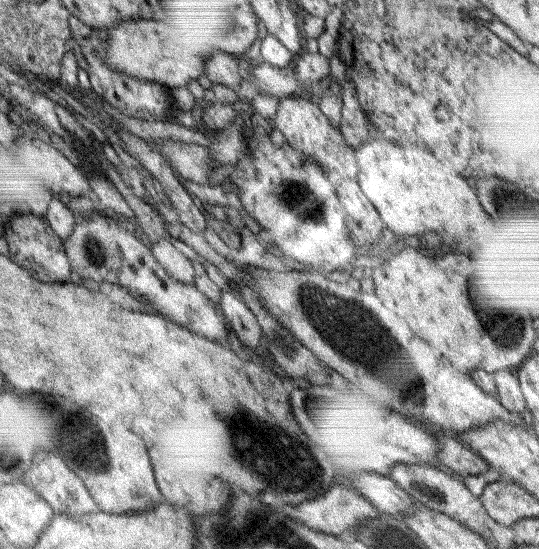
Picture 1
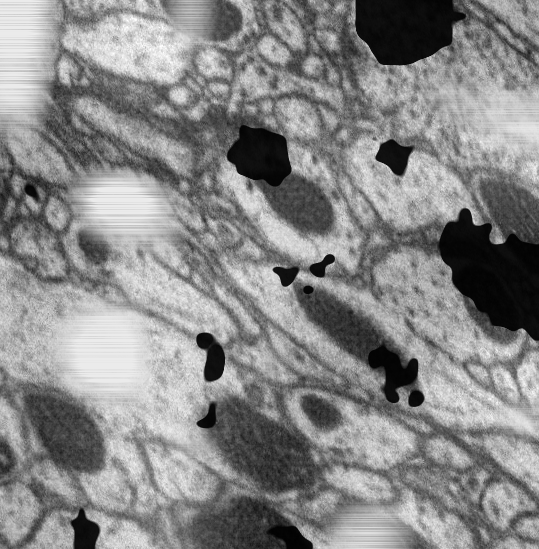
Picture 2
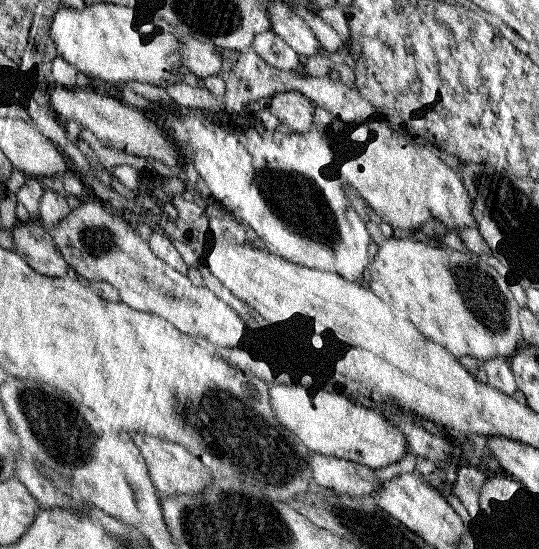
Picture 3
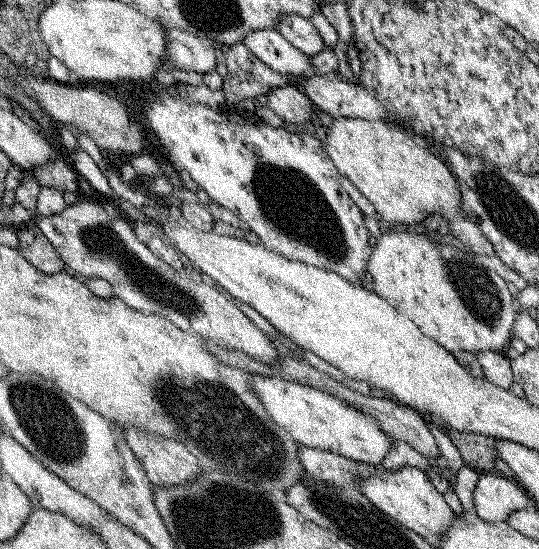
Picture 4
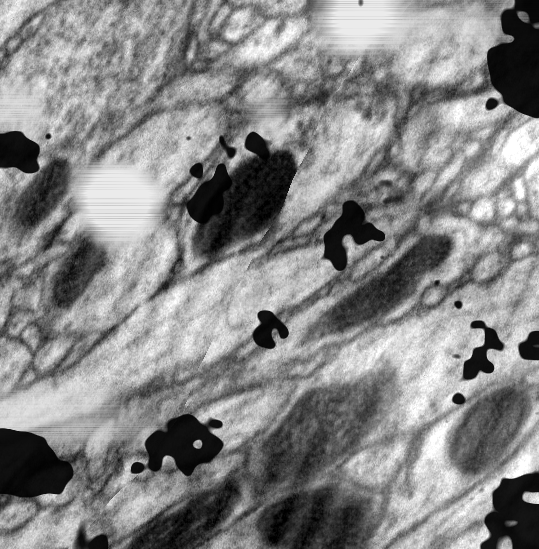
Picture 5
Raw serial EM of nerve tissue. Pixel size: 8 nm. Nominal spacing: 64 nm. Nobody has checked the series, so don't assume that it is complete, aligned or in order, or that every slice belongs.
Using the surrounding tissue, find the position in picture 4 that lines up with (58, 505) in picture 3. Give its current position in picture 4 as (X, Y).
(58, 505)

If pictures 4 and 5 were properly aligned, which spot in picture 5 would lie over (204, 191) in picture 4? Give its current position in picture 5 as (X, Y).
(327, 202)

